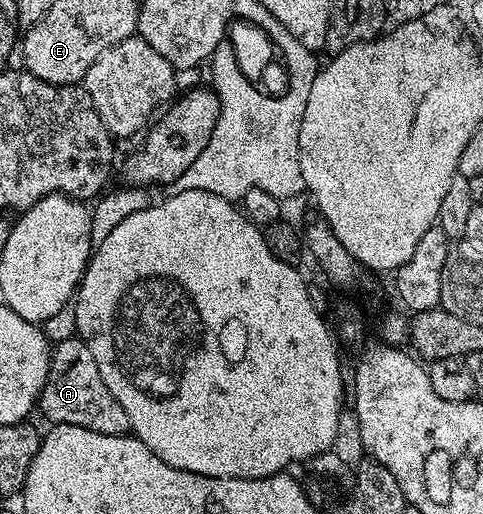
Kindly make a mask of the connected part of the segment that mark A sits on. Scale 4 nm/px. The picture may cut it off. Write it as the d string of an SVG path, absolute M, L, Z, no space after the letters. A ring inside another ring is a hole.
M78 336L54 342L37 409L55 425L85 427L89 431L105 435L123 435L131 427L129 415L125 415L125 407L121 407L121 403L117 403L117 399L109 395L109 387L105 387L89 347Z

